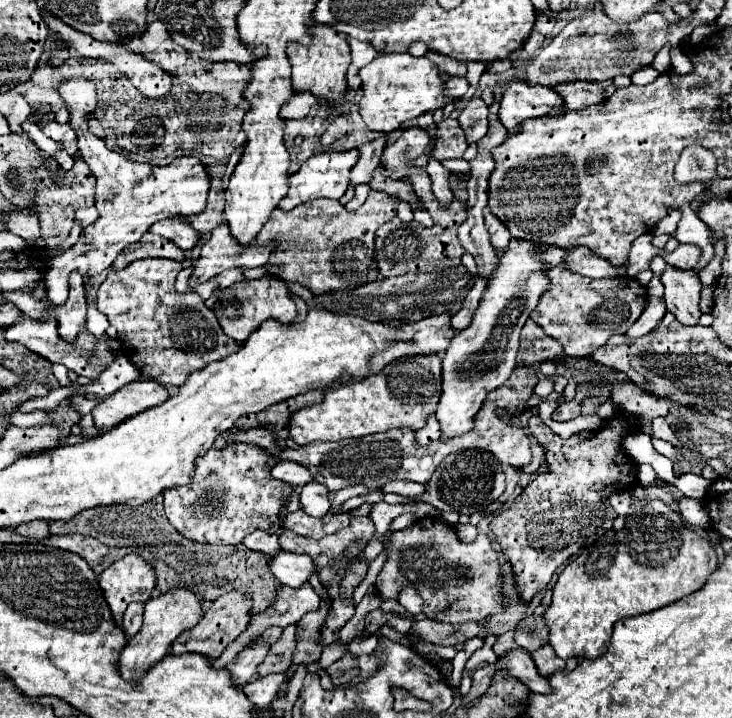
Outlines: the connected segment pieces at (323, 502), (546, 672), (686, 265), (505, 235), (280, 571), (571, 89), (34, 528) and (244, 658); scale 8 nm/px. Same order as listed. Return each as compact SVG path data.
M311 481L301 489L301 509L307 515L313 517L323 517L329 511L329 499L327 499L329 491L325 485Z
M549 643L543 645L543 647L539 647L533 653L533 661L535 661L535 665L537 665L537 669L539 669L539 673L543 677L553 675L555 671L567 671L567 669L575 669L577 667L577 659L569 659L569 661L559 659Z
M679 245L673 253L665 255L665 261L669 265L675 265L677 269L693 269L701 259L701 249L697 245Z
M485 213L485 227L489 229L489 235L491 235L491 245L501 251L501 249L507 249L507 243L511 239L511 233L507 229L507 225L503 225L503 221L499 221L499 217L495 217L493 213Z
M279 551L275 557L269 559L273 575L289 587L299 587L311 579L315 573L315 565L309 555L295 555L289 551Z
M569 81L563 85L555 85L555 91L563 97L565 107L571 109L585 109L589 105L603 103L603 87L595 81Z
M33 521L33 523L27 523L27 525L19 525L15 529L19 535L25 535L25 537L35 537L35 539L45 539L51 535L49 531L49 521Z
M259 637L257 641L253 641L245 649L241 649L237 653L237 657L227 665L227 669L231 671L233 681L237 685L243 685L243 683L251 681L253 675L257 673L257 665L265 659L267 651L269 651L269 643L263 637Z

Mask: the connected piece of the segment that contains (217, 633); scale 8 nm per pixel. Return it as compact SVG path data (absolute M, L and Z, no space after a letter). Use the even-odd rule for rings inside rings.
M231 591L211 603L211 607L205 611L203 619L183 635L175 639L171 645L171 655L181 655L181 653L201 653L209 659L217 659L223 649L233 643L249 625L249 611L251 611L251 597L245 597L241 591Z

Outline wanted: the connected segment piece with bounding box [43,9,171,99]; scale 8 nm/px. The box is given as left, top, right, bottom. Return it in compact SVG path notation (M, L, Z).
M43 9L43 17L45 17L45 23L49 25L49 29L53 33L59 33L59 37L63 37L63 41L67 41L67 45L71 45L73 51L77 51L79 55L83 57L93 57L93 59L101 59L101 61L107 61L111 65L117 67L117 71L121 71L123 75L127 75L127 79L149 99L157 99L157 97L165 97L165 93L171 89L171 75L165 73L163 69L155 67L153 61L147 61L143 59L139 53L133 53L133 51L127 51L125 47L117 47L117 45L109 45L109 43L101 43L101 41L95 41L93 37L87 37L85 33L79 33L79 31L73 31L69 25L61 23L57 17L53 17L53 13L49 13L47 9Z

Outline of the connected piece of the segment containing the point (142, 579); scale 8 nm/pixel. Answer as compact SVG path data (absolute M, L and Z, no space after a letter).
M131 553L109 565L99 575L99 585L111 609L113 621L119 625L129 603L145 603L151 599L151 591L155 587L155 573L151 565L147 565L141 557Z

